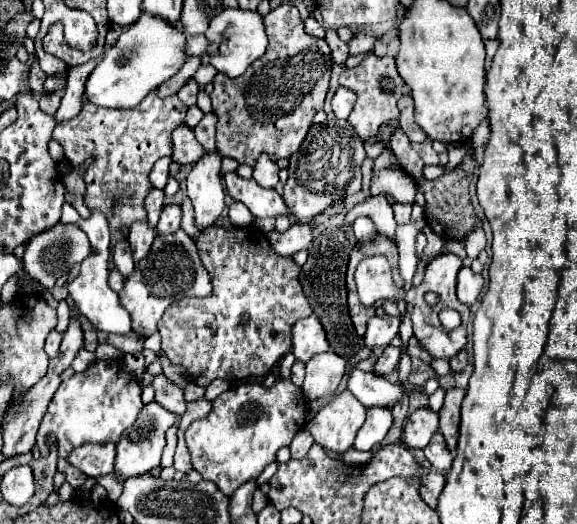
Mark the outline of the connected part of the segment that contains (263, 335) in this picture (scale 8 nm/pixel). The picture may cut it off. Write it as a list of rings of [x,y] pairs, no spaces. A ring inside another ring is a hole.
[[[212,226],[204,232],[204,238],[200,238],[196,246],[200,260],[212,278],[212,294],[204,298],[182,298],[180,302],[168,306],[158,322],[162,354],[172,364],[182,364],[198,386],[208,386],[216,378],[240,380],[250,376],[266,376],[276,362],[292,350],[292,324],[312,314],[298,280],[300,266],[296,266],[292,258],[278,256],[268,238],[254,228],[226,230]]]

